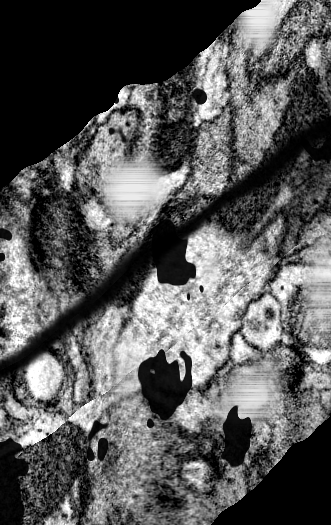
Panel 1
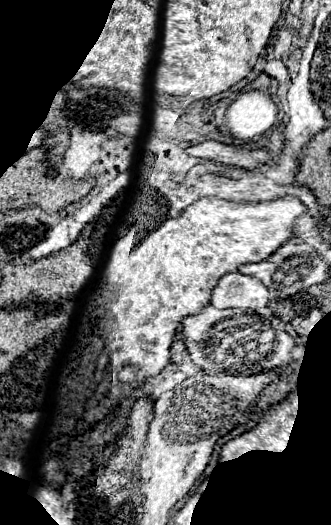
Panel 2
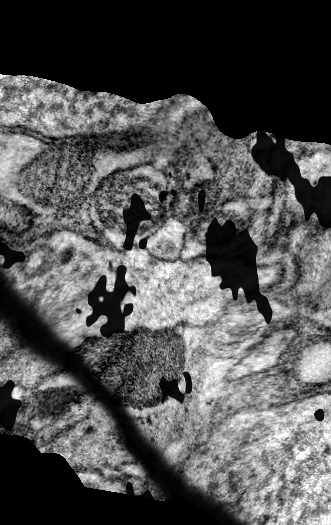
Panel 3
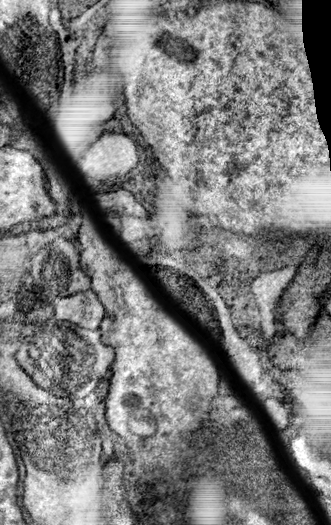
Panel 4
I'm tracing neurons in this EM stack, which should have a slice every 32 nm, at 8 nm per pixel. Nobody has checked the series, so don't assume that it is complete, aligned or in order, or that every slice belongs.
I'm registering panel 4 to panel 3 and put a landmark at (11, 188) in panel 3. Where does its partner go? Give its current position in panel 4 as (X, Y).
(85, 485)

